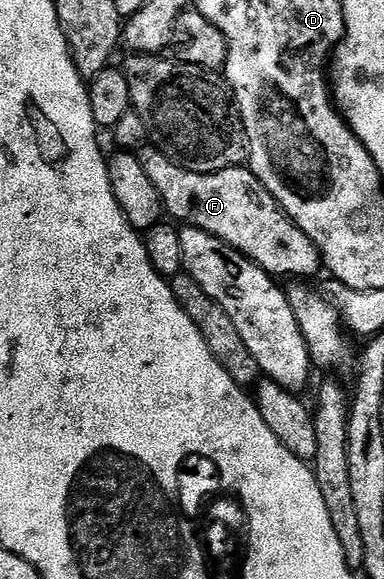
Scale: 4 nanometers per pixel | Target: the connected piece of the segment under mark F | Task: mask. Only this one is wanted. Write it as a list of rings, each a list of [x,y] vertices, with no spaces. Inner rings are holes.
[[[151,144],[141,146],[138,153],[146,177],[153,182],[154,188],[158,188],[158,196],[162,196],[162,204],[169,219],[185,226],[193,226],[202,232],[210,232],[210,236],[218,236],[218,240],[230,244],[230,248],[242,252],[251,262],[277,279],[308,280],[311,274],[321,273],[320,249],[312,243],[310,236],[306,236],[306,232],[302,232],[302,228],[292,223],[292,219],[276,203],[274,196],[270,196],[268,189],[252,175],[251,169],[235,166],[222,172],[203,174],[182,168]]]

